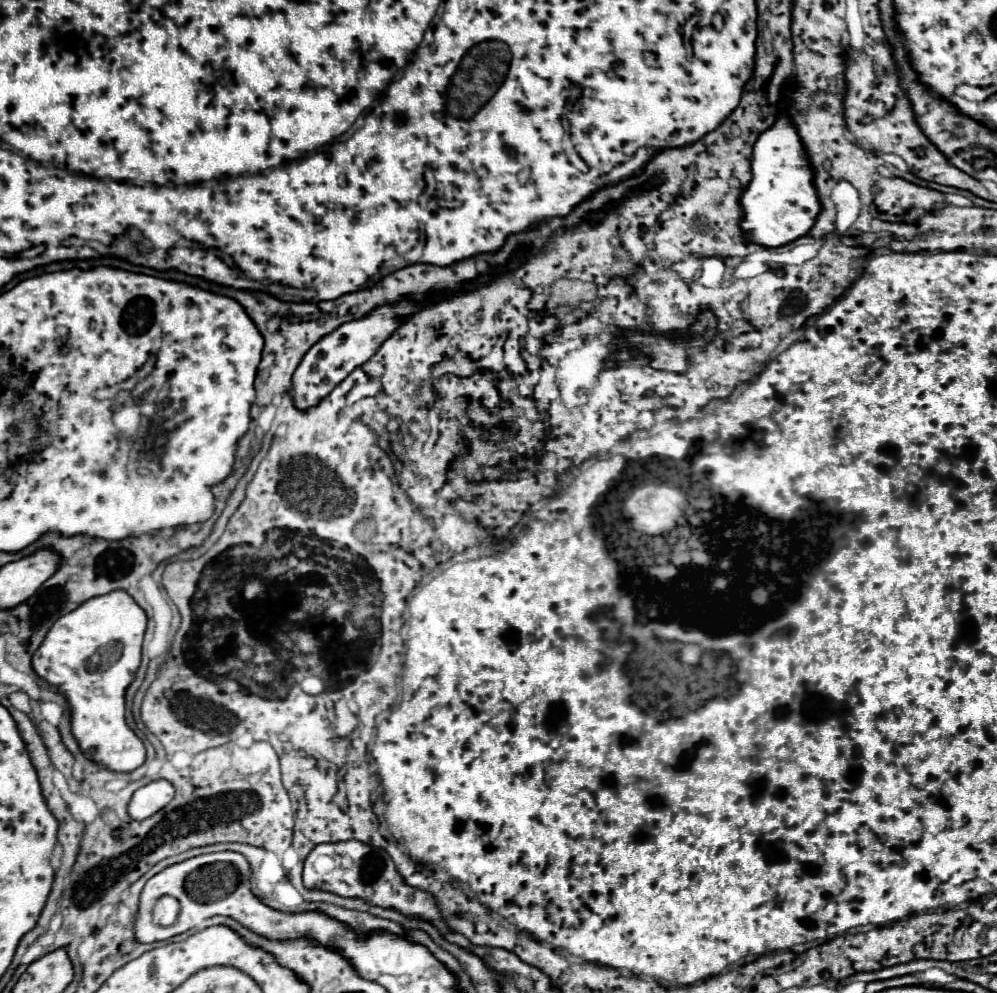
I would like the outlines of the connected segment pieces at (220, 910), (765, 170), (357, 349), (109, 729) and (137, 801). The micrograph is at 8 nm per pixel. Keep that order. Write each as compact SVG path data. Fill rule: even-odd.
M216 852L216 854L204 854L190 860L184 860L180 864L164 868L160 874L150 878L140 894L140 908L134 922L134 938L136 942L148 944L158 940L168 940L176 934L182 934L194 926L198 926L202 920L212 916L230 916L248 930L252 930L258 936L264 936L268 940L298 940L308 938L318 946L330 948L340 952L356 970L354 964L354 932L348 930L342 922L330 920L328 916L320 912L304 912L304 914L284 914L278 910L272 910L264 906L250 890L250 866L246 858L238 852ZM160 896L172 896L180 902L182 910L178 914L178 920L172 926L158 926L152 922L152 908Z
M780 110L772 130L766 130L754 144L754 156L750 164L752 180L740 196L740 230L748 242L764 248L780 248L796 238L808 234L818 212L820 202L816 188L812 186L812 168L804 162L804 146L788 114Z
M412 302L380 306L380 308L372 310L372 314L368 314L360 320L346 322L344 326L340 326L332 334L324 336L320 342L316 342L316 346L312 346L312 350L308 350L308 354L304 356L304 360L300 362L300 366L296 368L296 372L292 376L294 406L298 410L308 410L308 408L314 408L316 404L320 404L336 388L336 384L340 384L354 368L362 366L382 346L382 342L392 334L392 330L396 330L396 326L400 326L400 318L412 314L412 310L416 310L416 306L412 306Z
M114 590L112 594L90 598L76 610L60 616L32 656L34 672L42 680L46 680L52 686L52 690L60 692L68 700L72 734L84 756L112 772L132 772L140 768L146 758L142 740L128 728L124 718L126 712L124 692L140 666L140 644L144 638L144 630L146 630L144 610L136 602L132 602L132 598L124 594L124 590Z
M156 780L138 788L128 804L128 814L134 820L144 820L162 810L174 798L174 786L168 780Z

